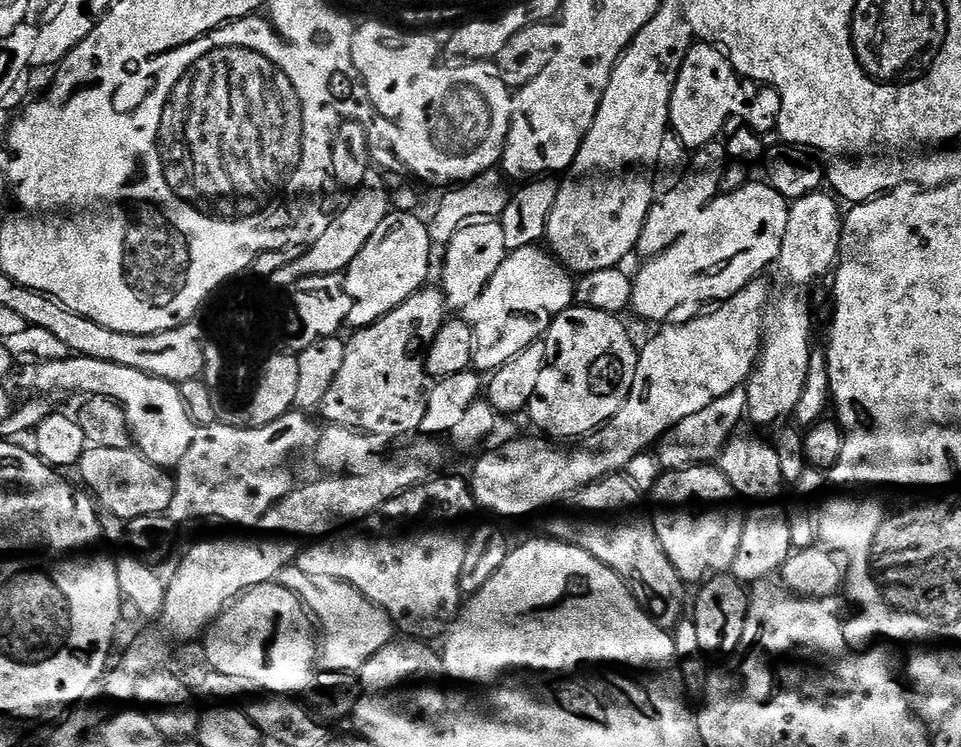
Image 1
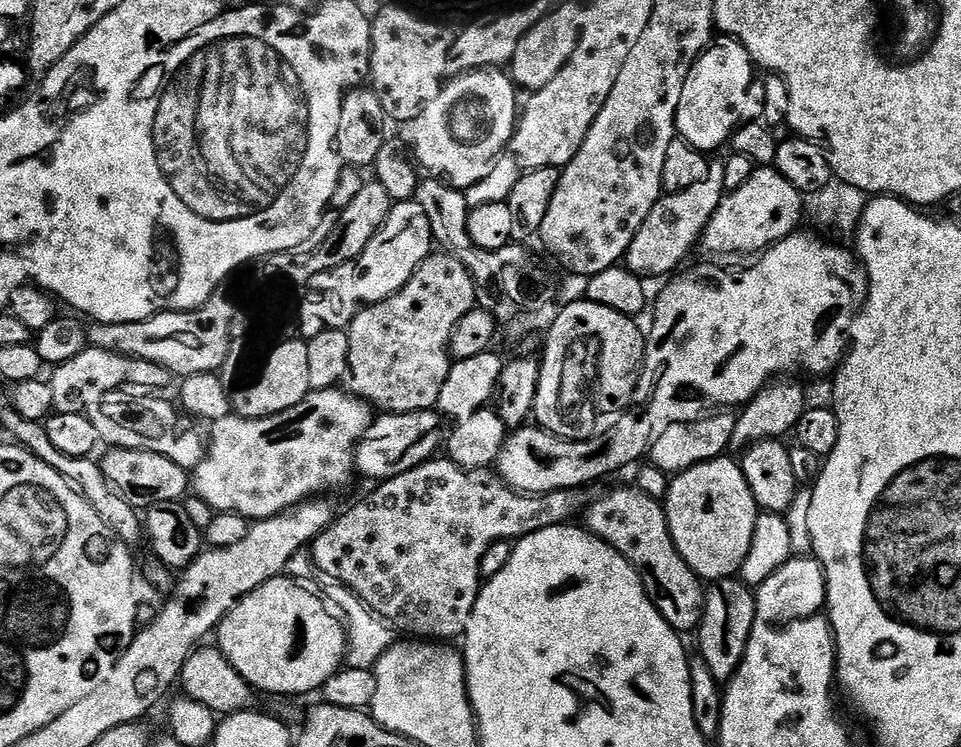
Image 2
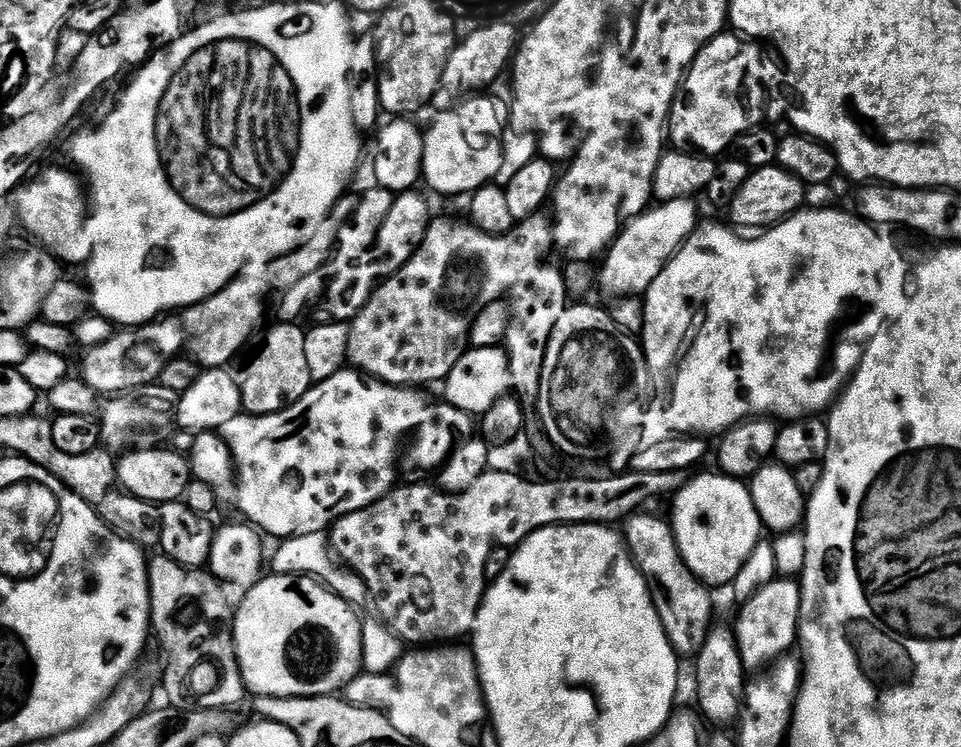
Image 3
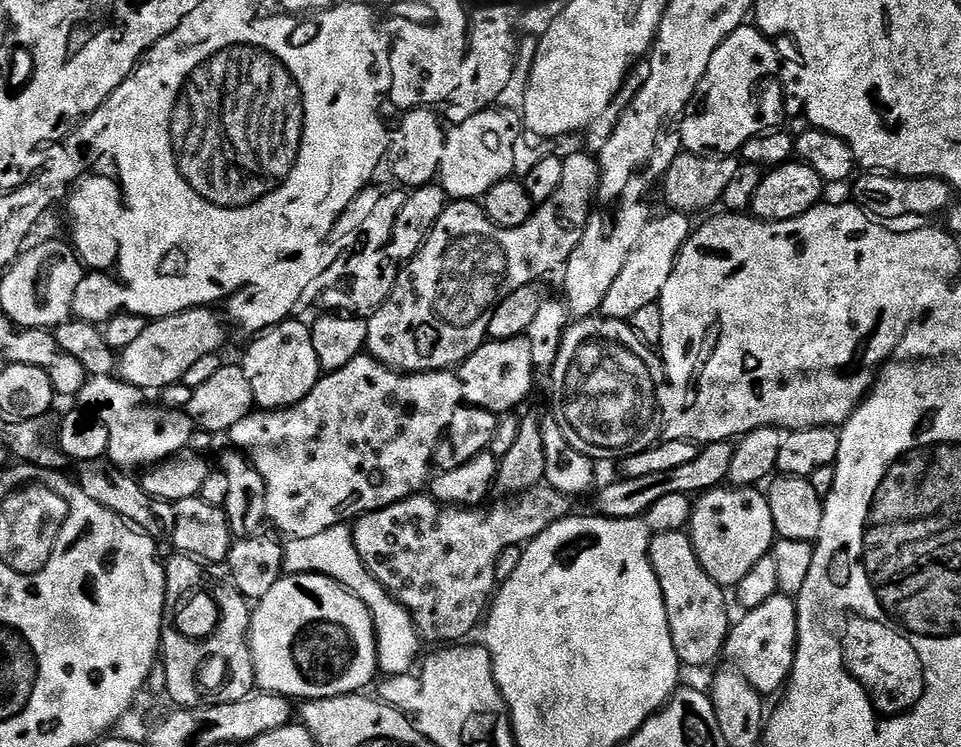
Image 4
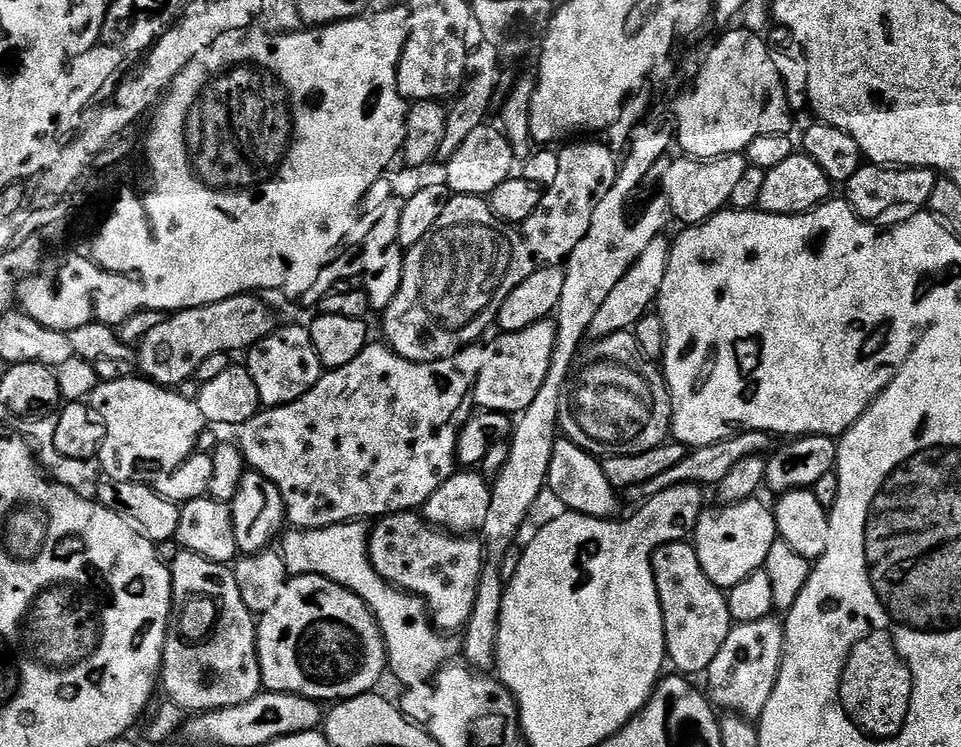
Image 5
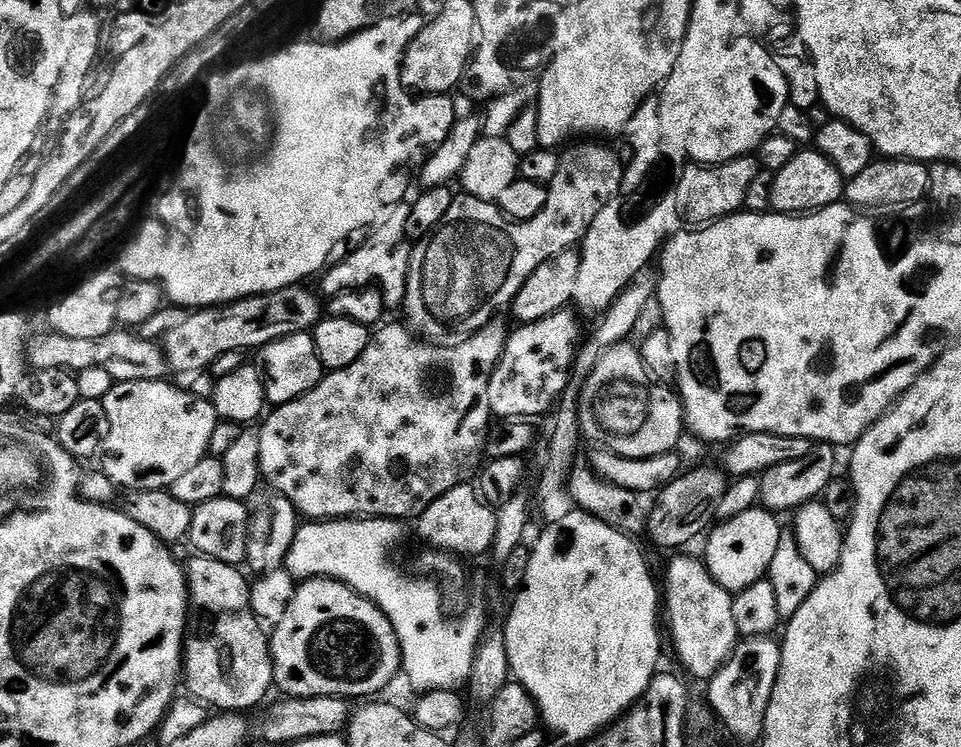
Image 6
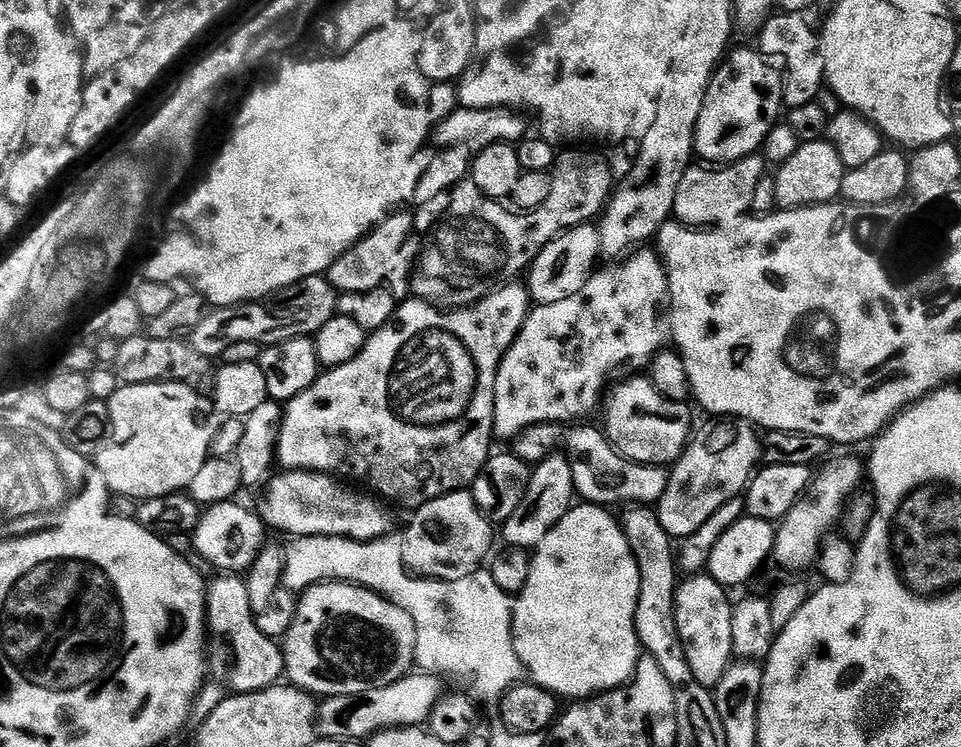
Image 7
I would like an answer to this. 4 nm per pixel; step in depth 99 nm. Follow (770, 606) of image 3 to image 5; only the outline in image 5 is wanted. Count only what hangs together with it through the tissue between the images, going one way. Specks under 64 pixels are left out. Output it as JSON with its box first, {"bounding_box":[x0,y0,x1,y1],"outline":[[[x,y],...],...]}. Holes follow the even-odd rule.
{"bounding_box":[706,619,784,722],"outline":[[[779,619],[736,624],[730,630],[722,650],[718,650],[718,658],[714,658],[708,667],[706,676],[712,687],[711,699],[729,713],[739,714],[753,722],[759,721],[762,710],[766,710],[766,702],[770,702],[770,694],[774,694],[783,661],[784,625]]]}

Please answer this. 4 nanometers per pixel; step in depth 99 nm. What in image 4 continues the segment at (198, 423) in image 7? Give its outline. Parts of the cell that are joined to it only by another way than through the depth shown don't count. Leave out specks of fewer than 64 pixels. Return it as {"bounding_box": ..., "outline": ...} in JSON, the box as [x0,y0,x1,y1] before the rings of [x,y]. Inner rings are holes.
{"bounding_box":[107,379,194,470],"outline":[[[116,379],[108,384],[108,454],[107,459],[117,469],[136,470],[139,464],[151,466],[168,459],[176,452],[189,447],[188,439],[194,433],[192,419],[183,411],[171,412],[168,408],[155,408],[152,404],[140,404],[141,393],[132,385]]]}

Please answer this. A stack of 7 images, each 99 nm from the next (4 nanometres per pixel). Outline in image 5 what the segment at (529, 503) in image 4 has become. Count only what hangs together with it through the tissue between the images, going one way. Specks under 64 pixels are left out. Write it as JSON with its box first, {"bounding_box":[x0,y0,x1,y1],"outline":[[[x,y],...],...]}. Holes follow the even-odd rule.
{"bounding_box":[368,511,484,633],"outline":[[[419,511],[399,512],[393,516],[385,516],[375,521],[376,529],[371,529],[368,537],[368,556],[376,573],[387,584],[392,584],[410,596],[418,596],[428,607],[431,622],[441,633],[459,633],[468,625],[478,594],[478,582],[484,569],[484,560],[476,553],[475,539],[461,538],[456,534],[449,534],[424,519]]]}

